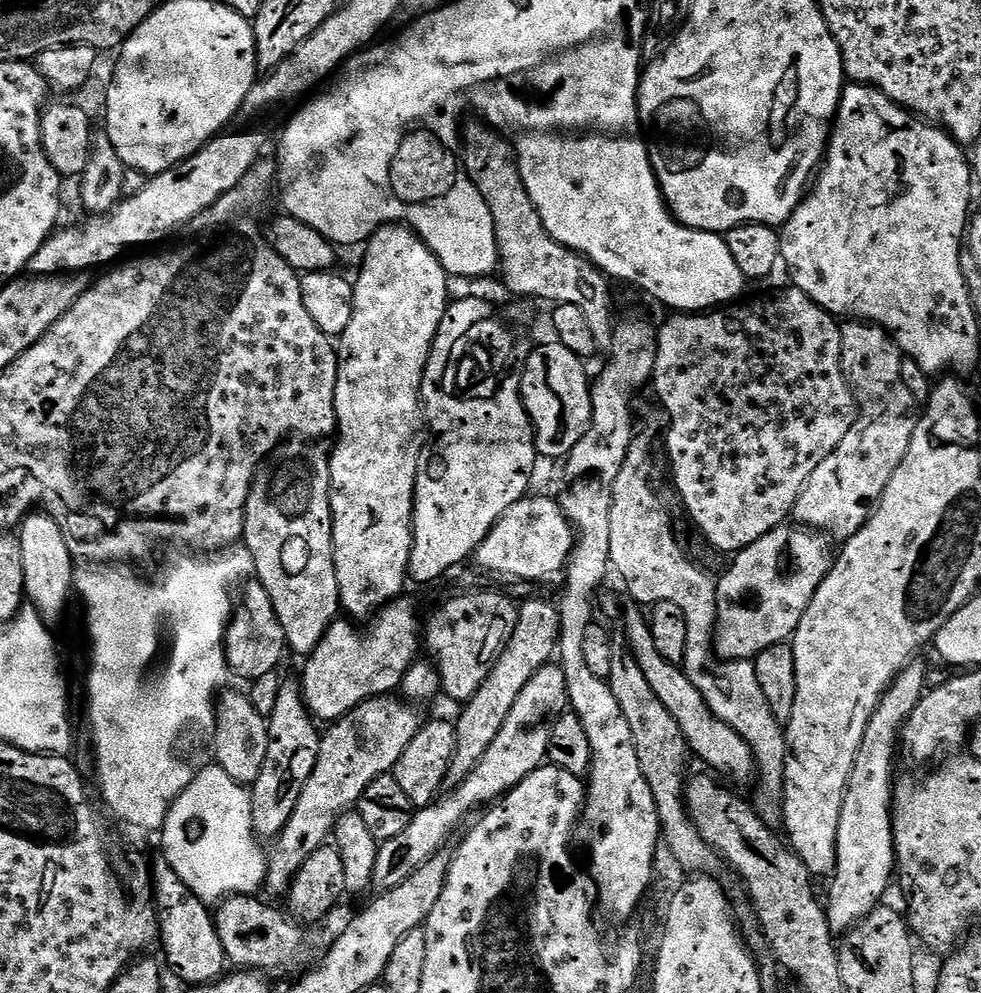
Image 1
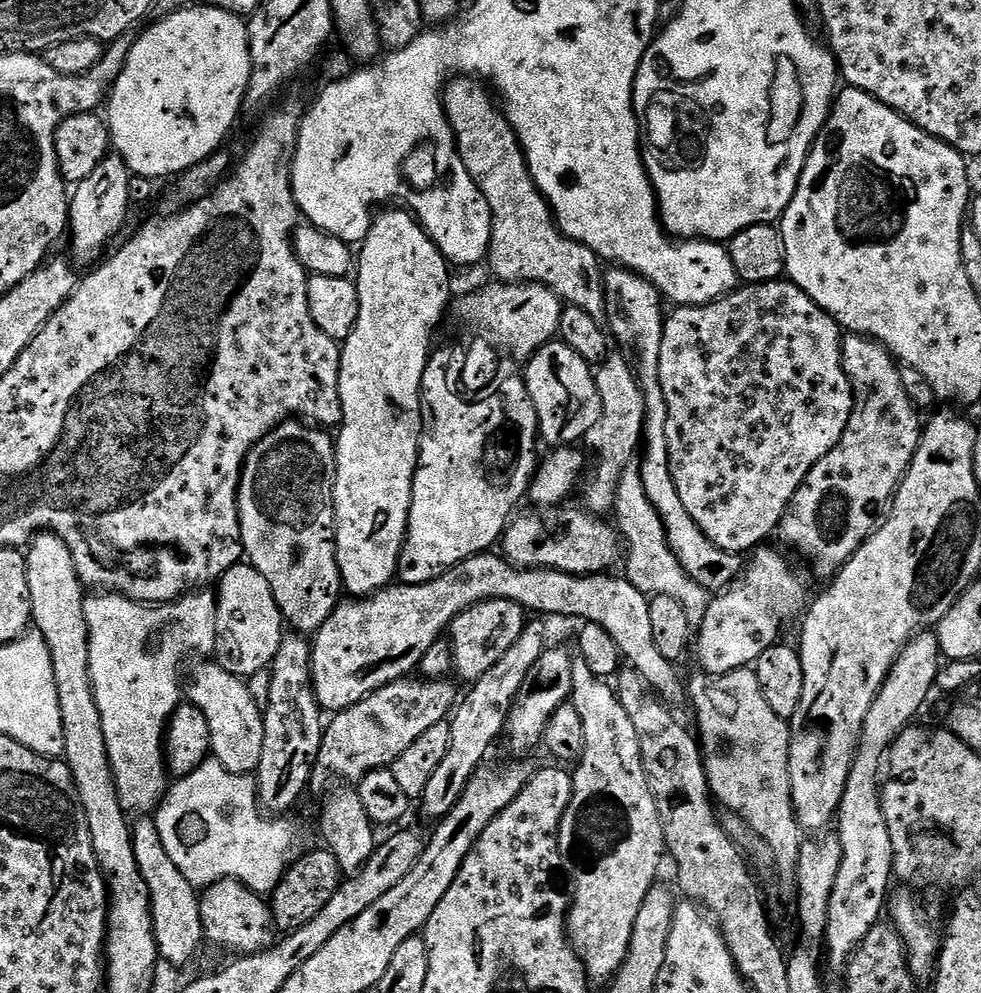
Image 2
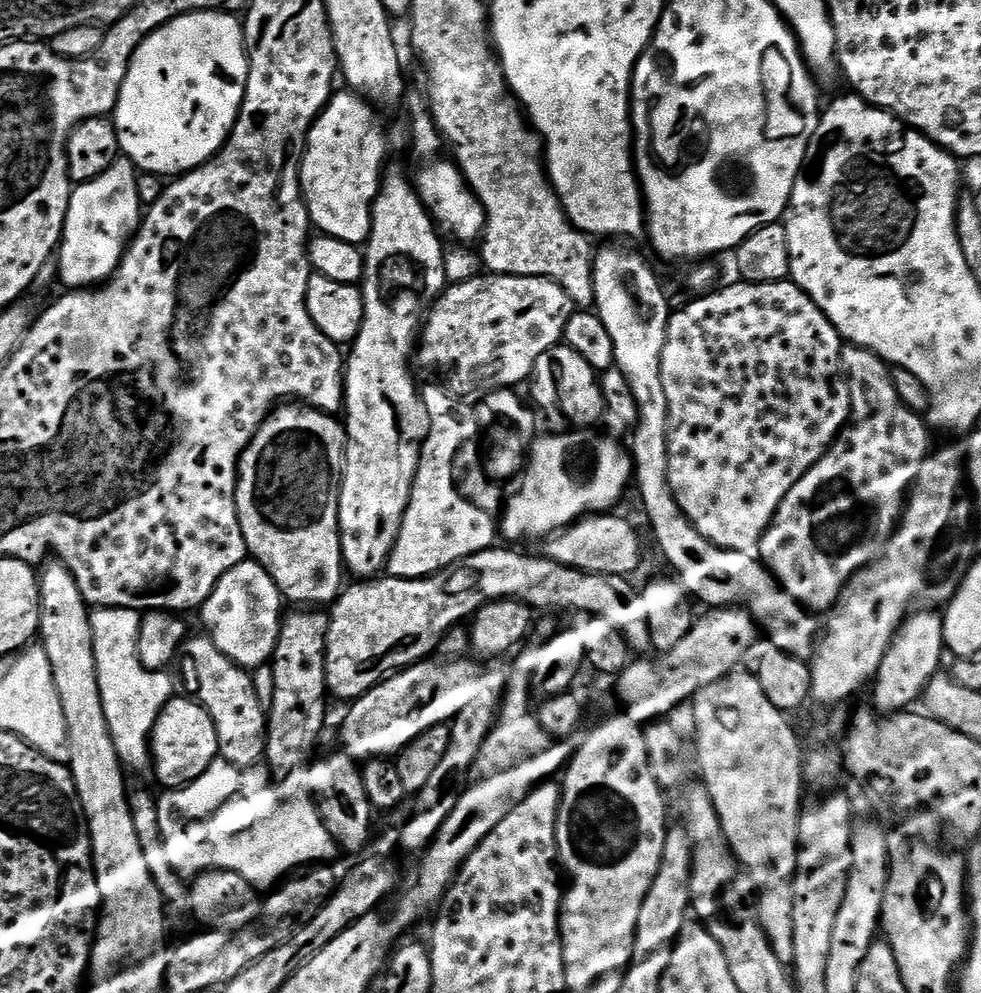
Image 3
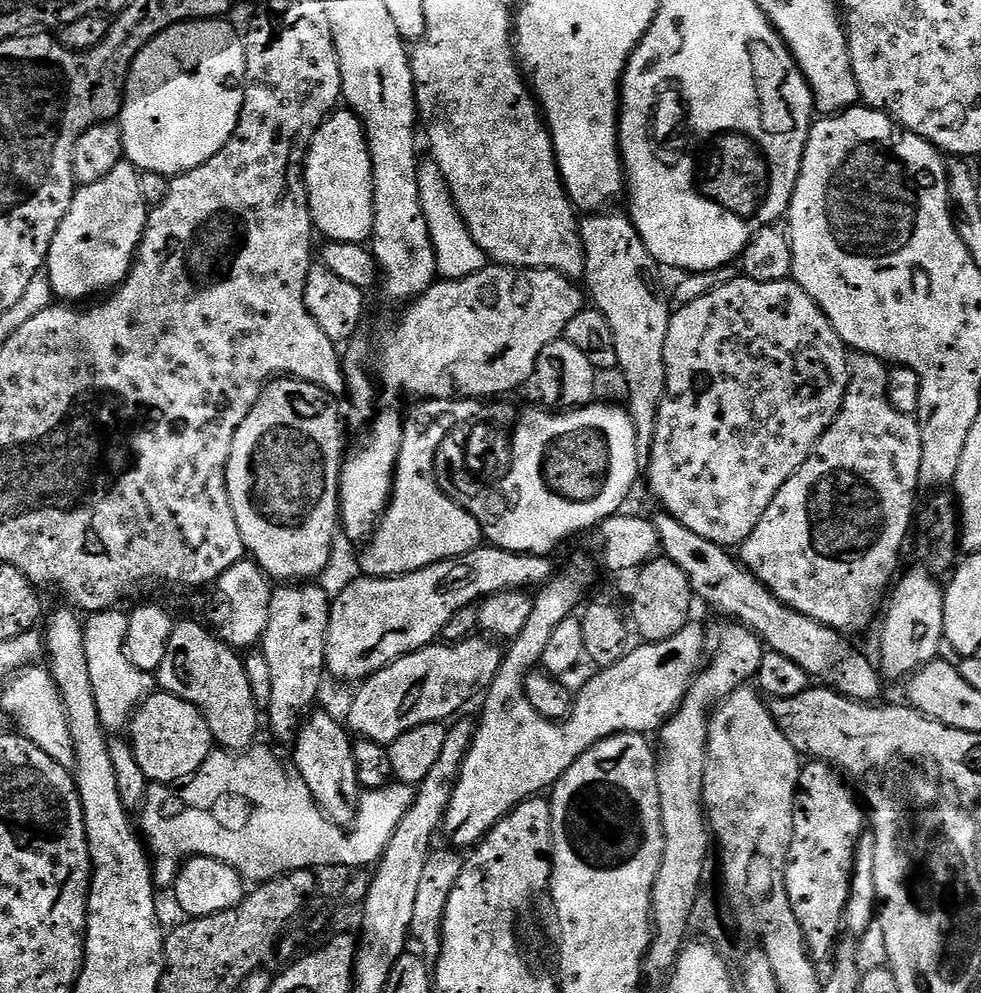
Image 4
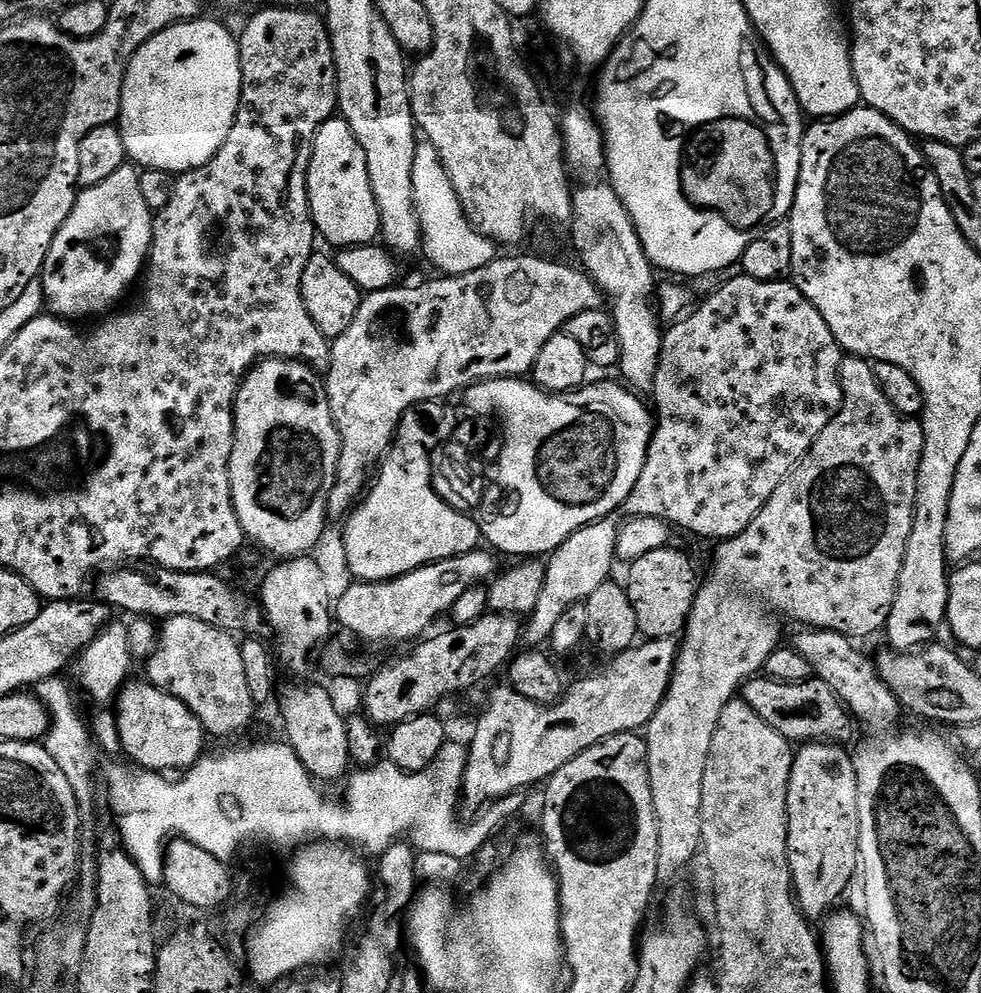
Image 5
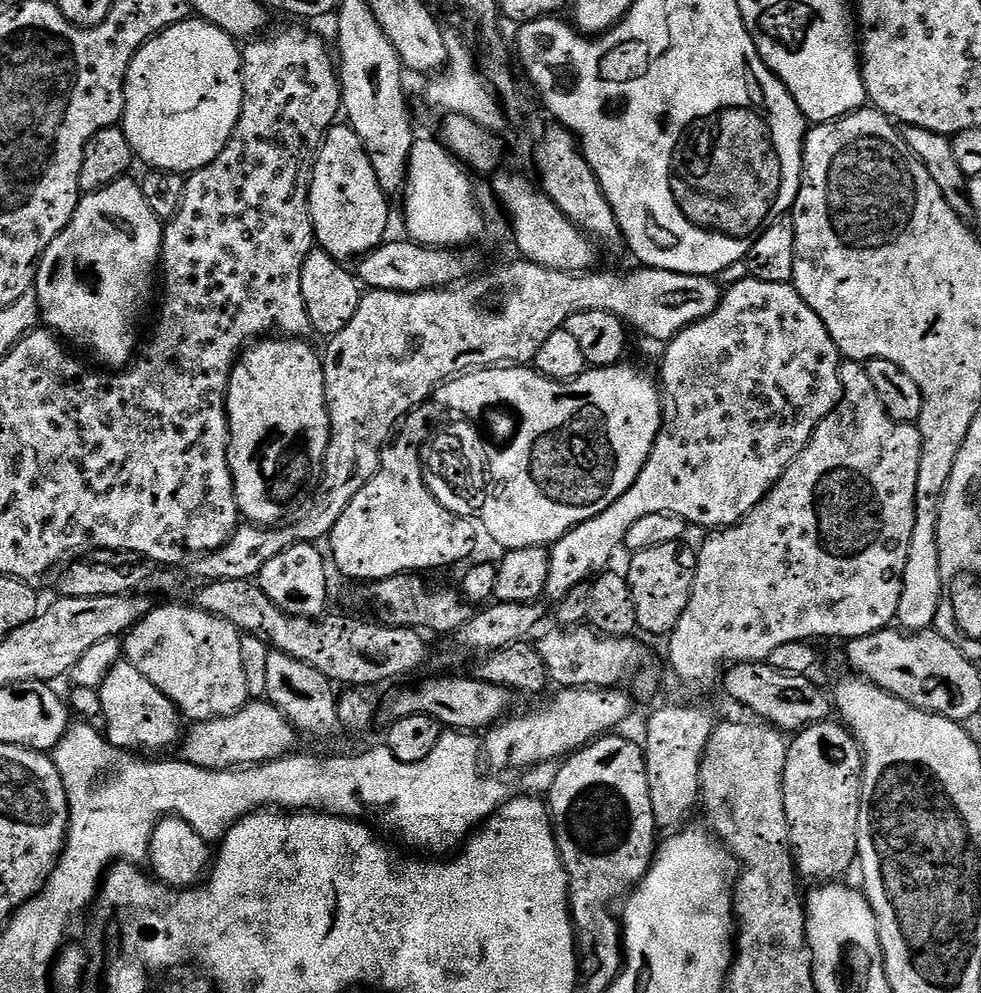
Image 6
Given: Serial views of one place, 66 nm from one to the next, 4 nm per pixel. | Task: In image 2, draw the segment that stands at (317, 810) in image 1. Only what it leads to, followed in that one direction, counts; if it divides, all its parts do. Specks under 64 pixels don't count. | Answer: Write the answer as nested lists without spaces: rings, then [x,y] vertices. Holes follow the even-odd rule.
[[[448,678],[396,680],[362,698],[362,702],[335,713],[324,729],[320,753],[312,770],[311,791],[323,793],[335,776],[340,782],[359,782],[366,773],[391,766],[414,738],[430,730],[430,726],[438,726],[449,719],[450,709],[458,700],[452,682]]]

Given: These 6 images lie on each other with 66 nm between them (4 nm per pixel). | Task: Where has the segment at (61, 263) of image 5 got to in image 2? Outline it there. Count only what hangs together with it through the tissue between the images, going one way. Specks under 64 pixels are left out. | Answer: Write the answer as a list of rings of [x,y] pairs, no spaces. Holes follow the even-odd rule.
[[[110,154],[81,184],[75,185],[70,196],[68,218],[72,248],[84,260],[92,260],[116,235],[130,211],[130,173],[126,162],[118,155]]]

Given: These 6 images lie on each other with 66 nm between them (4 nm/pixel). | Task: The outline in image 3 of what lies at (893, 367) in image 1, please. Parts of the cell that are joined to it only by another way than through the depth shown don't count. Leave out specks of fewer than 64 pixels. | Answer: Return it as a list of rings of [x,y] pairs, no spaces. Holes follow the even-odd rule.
[[[845,347],[844,370],[848,377],[848,385],[850,386],[850,394],[852,395],[852,412],[848,416],[848,423],[844,425],[844,429],[840,432],[839,436],[832,441],[825,456],[806,474],[802,474],[802,478],[798,478],[798,482],[790,490],[790,494],[786,494],[786,498],[782,498],[782,506],[778,506],[778,510],[774,514],[770,526],[764,531],[764,536],[760,539],[758,545],[759,559],[762,561],[764,567],[776,577],[776,581],[784,587],[784,591],[790,593],[798,603],[816,614],[827,613],[833,608],[836,601],[840,599],[841,594],[844,593],[844,588],[848,585],[854,573],[865,568],[867,564],[871,564],[880,555],[884,545],[887,544],[892,533],[895,532],[897,524],[900,522],[906,497],[918,478],[918,470],[922,470],[922,462],[930,454],[930,447],[928,448],[930,429],[925,417],[919,412],[911,412],[904,405],[902,398],[898,396],[898,390],[894,386],[893,369],[881,356],[874,354],[868,348]]]

